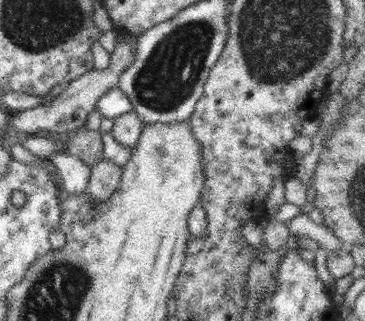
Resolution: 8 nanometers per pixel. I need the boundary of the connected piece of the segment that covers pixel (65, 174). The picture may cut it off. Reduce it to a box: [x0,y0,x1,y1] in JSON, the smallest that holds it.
[50,152,91,194]

